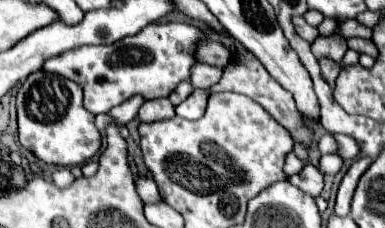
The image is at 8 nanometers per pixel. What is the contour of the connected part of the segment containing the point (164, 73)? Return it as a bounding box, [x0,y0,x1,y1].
[42,24,202,114]

